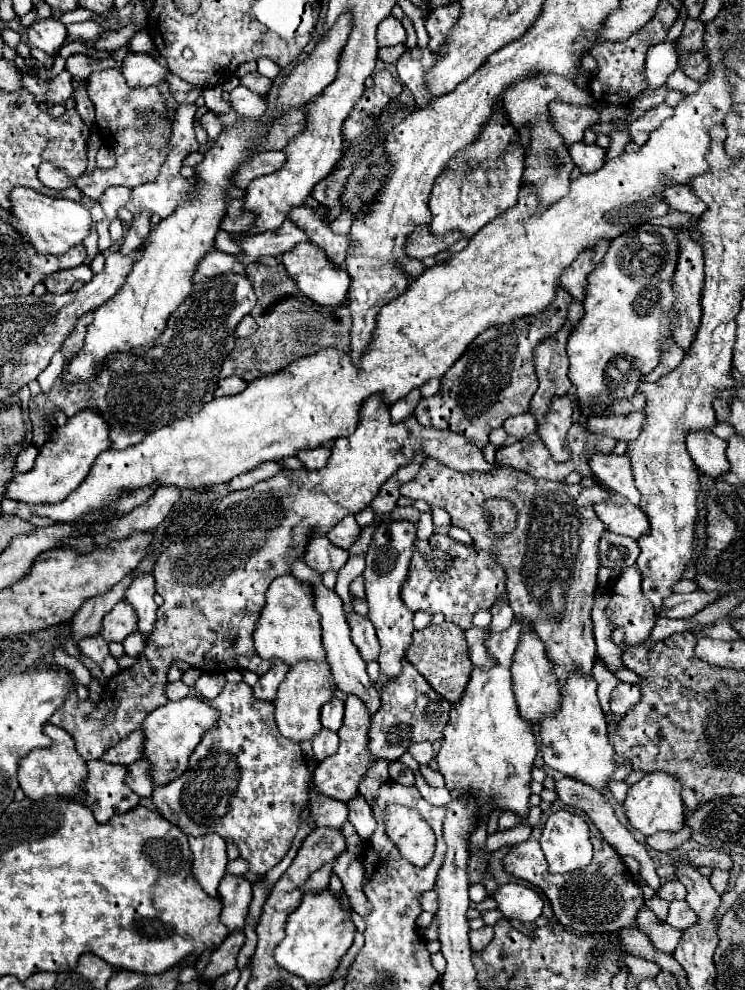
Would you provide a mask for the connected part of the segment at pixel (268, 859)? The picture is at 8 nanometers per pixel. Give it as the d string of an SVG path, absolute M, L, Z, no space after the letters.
M243 681L227 683L215 699L205 699L195 689L191 693L219 711L219 719L213 729L203 733L189 759L189 769L173 783L153 789L153 805L161 817L177 825L185 835L197 837L205 833L219 833L221 837L231 837L239 849L239 855L249 863L249 871L265 875L289 851L299 829L301 809L309 805L309 769L303 763L301 747L299 743L281 737L273 719L273 703L257 699L253 695L253 687Z

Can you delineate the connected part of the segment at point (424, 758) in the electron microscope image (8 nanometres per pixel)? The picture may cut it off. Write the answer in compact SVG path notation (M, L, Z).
M431 743L411 745L411 747L409 747L409 753L411 753L411 757L413 757L417 763L429 765L431 759L433 759L433 745L431 745Z

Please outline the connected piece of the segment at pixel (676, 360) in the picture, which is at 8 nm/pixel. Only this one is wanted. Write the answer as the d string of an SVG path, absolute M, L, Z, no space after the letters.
M665 341L665 345L661 345L663 347L663 351L661 351L661 361L659 361L659 365L651 371L651 373L647 373L645 376L641 376L640 381L655 381L657 377L661 377L661 375L665 375L667 371L673 371L679 363L681 363L681 357L683 357L683 349L677 345L677 341Z

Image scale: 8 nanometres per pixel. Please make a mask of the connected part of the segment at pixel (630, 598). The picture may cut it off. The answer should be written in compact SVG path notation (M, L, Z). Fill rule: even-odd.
M637 567L625 569L615 581L611 615L615 627L625 629L625 645L639 645L649 637L657 617L651 601L641 591L641 573Z

